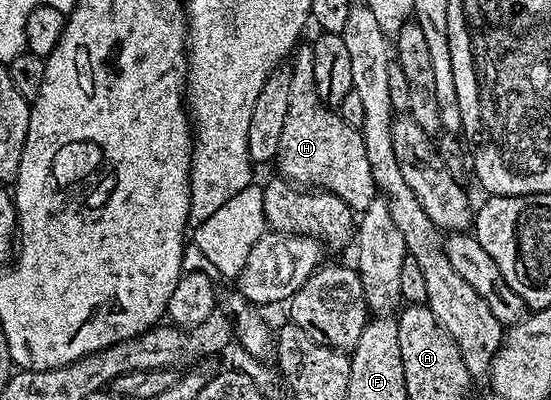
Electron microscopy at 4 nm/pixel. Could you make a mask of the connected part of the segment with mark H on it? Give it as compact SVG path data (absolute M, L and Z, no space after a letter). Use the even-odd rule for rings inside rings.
M302 46L298 47L294 55L295 63L289 66L289 112L285 116L285 128L281 128L278 173L300 187L318 188L336 194L345 200L352 211L365 211L377 197L369 152L365 152L365 140L362 133L345 124L345 120L341 120L341 116L332 107L323 105L313 80L311 46Z

